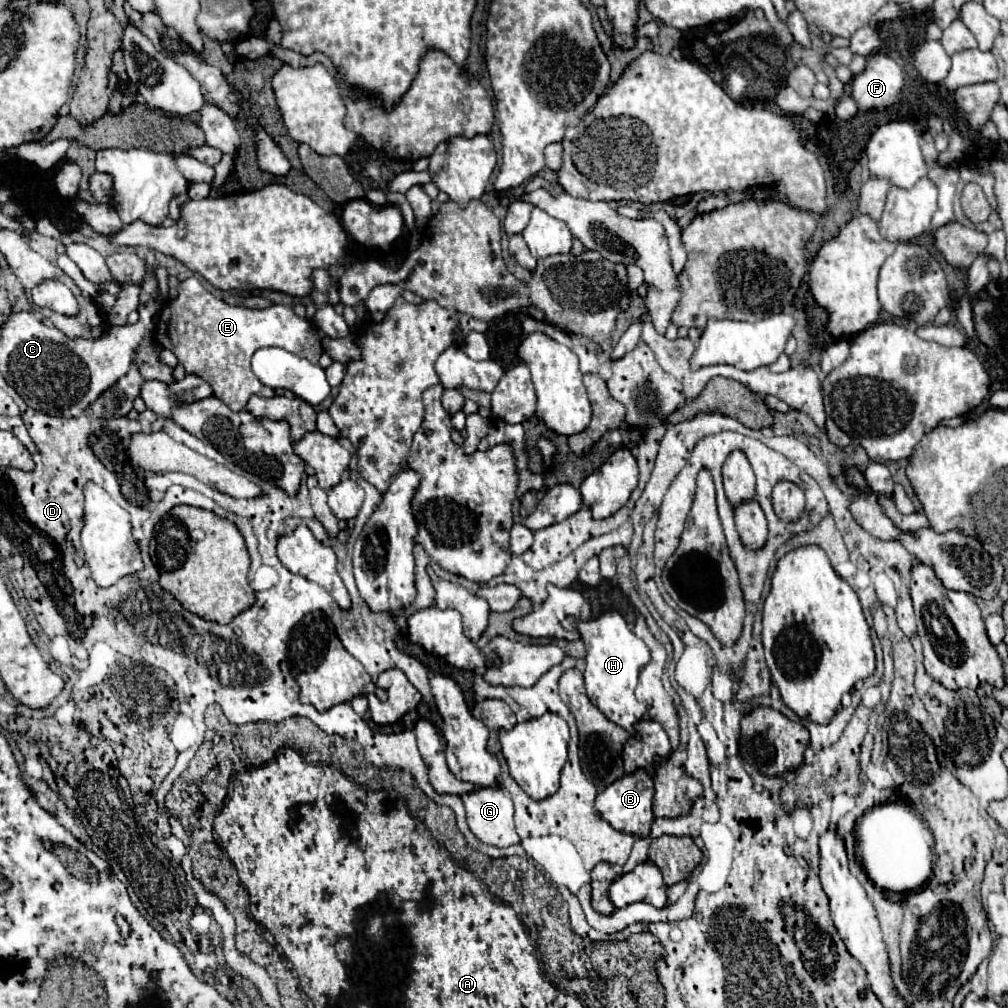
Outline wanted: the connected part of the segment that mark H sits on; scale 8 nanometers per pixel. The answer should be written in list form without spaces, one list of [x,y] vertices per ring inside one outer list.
[[[605,612],[599,618],[579,622],[577,630],[581,632],[581,638],[585,642],[585,688],[589,700],[615,724],[625,728],[627,732],[633,732],[633,726],[645,718],[647,708],[641,704],[633,690],[637,686],[637,678],[641,668],[649,662],[649,648],[641,638],[637,638],[625,618],[619,612]]]

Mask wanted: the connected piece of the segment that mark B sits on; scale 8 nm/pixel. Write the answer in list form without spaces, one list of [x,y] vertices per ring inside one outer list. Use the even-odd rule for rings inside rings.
[[[635,770],[633,774],[625,774],[623,778],[609,784],[601,794],[595,798],[595,808],[601,814],[605,822],[609,822],[615,830],[635,834],[635,836],[647,836],[653,824],[653,810],[651,810],[651,798],[653,798],[653,780],[645,770]]]

